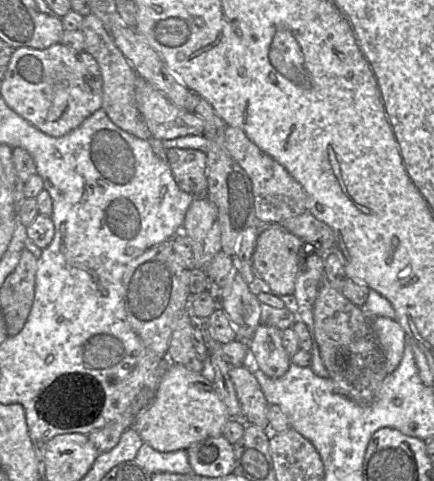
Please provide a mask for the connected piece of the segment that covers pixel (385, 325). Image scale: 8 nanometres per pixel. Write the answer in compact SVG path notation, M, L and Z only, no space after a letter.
M371 317L372 329L386 362L386 372L391 374L400 364L407 336L396 319Z

